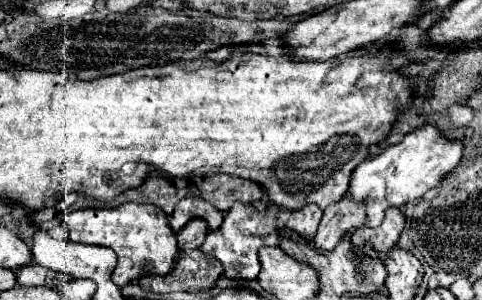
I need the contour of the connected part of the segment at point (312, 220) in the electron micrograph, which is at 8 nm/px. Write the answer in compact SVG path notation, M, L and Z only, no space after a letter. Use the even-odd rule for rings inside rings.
M305 206L298 212L276 210L276 226L296 232L300 238L313 240L322 216L323 211L318 206Z

